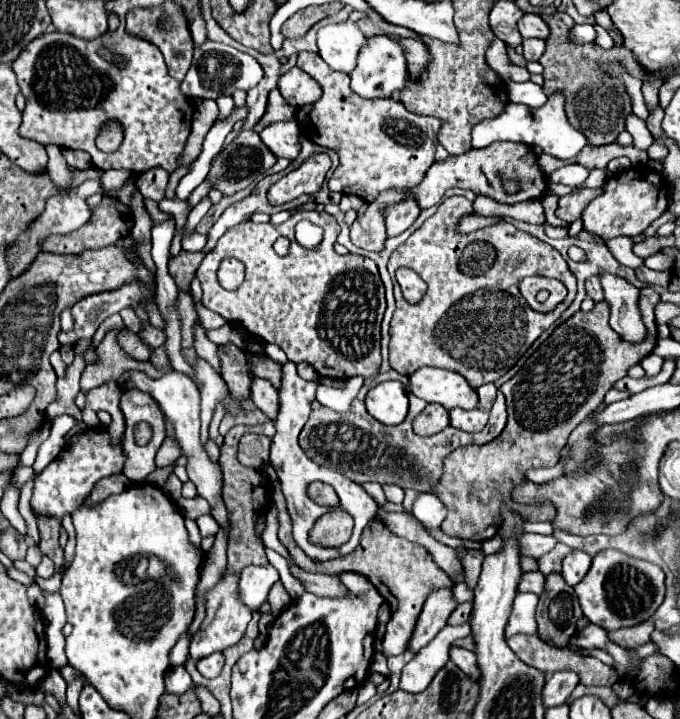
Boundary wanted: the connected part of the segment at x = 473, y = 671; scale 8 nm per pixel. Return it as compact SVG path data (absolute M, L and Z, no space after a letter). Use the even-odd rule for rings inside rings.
M452 645L452 647L450 647L450 659L452 659L466 675L470 675L472 679L478 679L478 669L476 669L476 665L474 665L474 653L472 653L472 651Z

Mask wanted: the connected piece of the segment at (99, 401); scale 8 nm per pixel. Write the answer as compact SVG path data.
M108 381L96 389L90 389L86 393L86 407L82 409L82 421L86 425L98 425L96 413L100 409L108 411L112 415L112 423L108 426L110 437L122 437L124 433L124 415L120 409L120 387L116 381Z

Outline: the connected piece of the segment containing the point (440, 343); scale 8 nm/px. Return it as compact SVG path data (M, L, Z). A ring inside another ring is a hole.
M448 197L440 203L436 213L390 255L390 275L394 275L398 267L410 267L428 285L426 295L412 305L404 299L400 285L394 285L396 311L390 323L390 367L402 375L412 375L426 365L450 369L462 373L462 377L478 389L484 383L500 379L542 331L562 315L576 297L576 277L556 249L518 231L510 223L502 221L460 235L456 223L464 211L472 211L470 208L473 208L472 202L465 197ZM528 275L564 281L568 289L566 299L548 313L528 309L518 291L520 281ZM528 311L532 317L528 317Z

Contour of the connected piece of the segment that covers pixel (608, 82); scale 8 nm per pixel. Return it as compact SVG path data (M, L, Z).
M552 13L552 15L540 15L546 25L550 27L550 35L546 39L546 53L540 57L540 63L544 67L544 93L550 95L558 89L566 93L566 115L570 117L570 123L576 129L582 129L588 137L588 145L608 145L616 139L620 131L624 131L624 119L630 109L630 97L626 95L624 83L618 79L610 79L606 73L598 71L598 63L608 63L608 61L622 61L628 71L640 79L646 79L646 73L642 73L642 67L632 59L632 53L622 47L616 49L612 47L610 51L600 49L596 43L586 43L578 45L570 39L570 31L574 27L572 17L566 13Z

